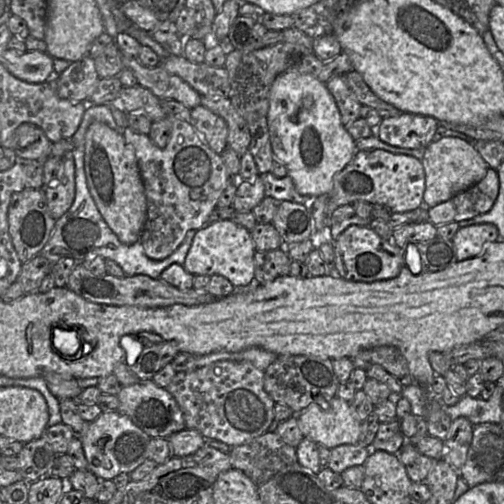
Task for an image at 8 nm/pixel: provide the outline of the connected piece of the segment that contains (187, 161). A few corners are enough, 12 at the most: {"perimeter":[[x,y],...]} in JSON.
{"perimeter":[[139,84],[126,113],[169,118],[159,148],[123,129],[147,200],[140,241],[160,261],[207,225],[232,181],[193,124],[167,114]]}

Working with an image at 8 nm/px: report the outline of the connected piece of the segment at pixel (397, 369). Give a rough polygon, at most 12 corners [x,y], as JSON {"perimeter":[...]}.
{"perimeter":[[395,346],[364,349],[355,368],[379,365],[401,385],[414,383],[407,359]]}

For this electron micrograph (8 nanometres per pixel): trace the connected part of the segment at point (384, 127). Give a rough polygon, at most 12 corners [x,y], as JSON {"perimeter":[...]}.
{"perimeter":[[402,113],[383,118],[375,135],[394,147],[421,149],[439,121]]}

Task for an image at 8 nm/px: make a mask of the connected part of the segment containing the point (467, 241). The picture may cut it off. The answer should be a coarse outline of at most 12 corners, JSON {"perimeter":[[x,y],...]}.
{"perimeter":[[493,224],[461,227],[452,238],[458,261],[497,241]]}

